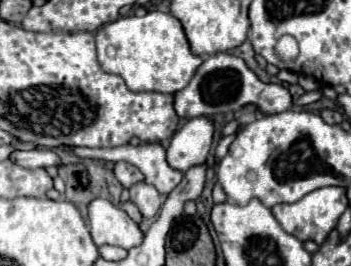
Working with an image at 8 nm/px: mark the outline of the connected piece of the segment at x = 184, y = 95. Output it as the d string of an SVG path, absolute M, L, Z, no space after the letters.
M214 53L204 59L192 81L186 85L186 89L178 91L174 95L174 107L180 117L198 117L198 115L218 115L228 111L238 111L244 105L254 103L260 107L262 113L280 113L292 109L292 97L284 85L276 83L262 83L254 71L246 67L246 63L238 55L230 53Z

